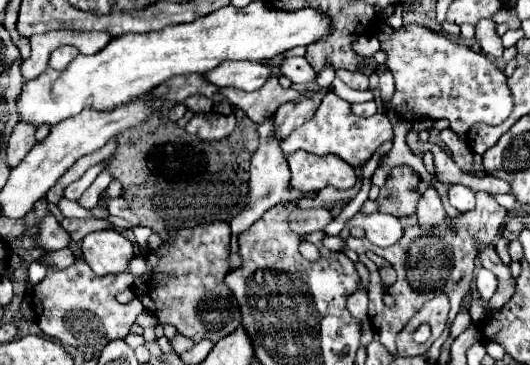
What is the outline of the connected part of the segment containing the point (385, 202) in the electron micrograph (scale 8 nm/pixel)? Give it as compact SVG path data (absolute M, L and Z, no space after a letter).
M394 167L376 199L380 211L390 213L394 217L412 215L420 199L420 193L414 191L418 181L420 177L416 177L416 173L410 167Z

